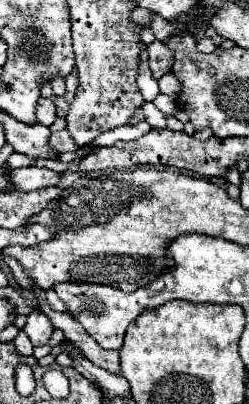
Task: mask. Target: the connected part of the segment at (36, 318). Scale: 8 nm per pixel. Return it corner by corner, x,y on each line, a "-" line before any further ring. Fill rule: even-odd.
35,309
33,313
27,315
27,323
25,323
23,331
29,335
33,345
39,347
39,345
47,345
51,333
53,333
53,325
51,325
49,317
43,311

